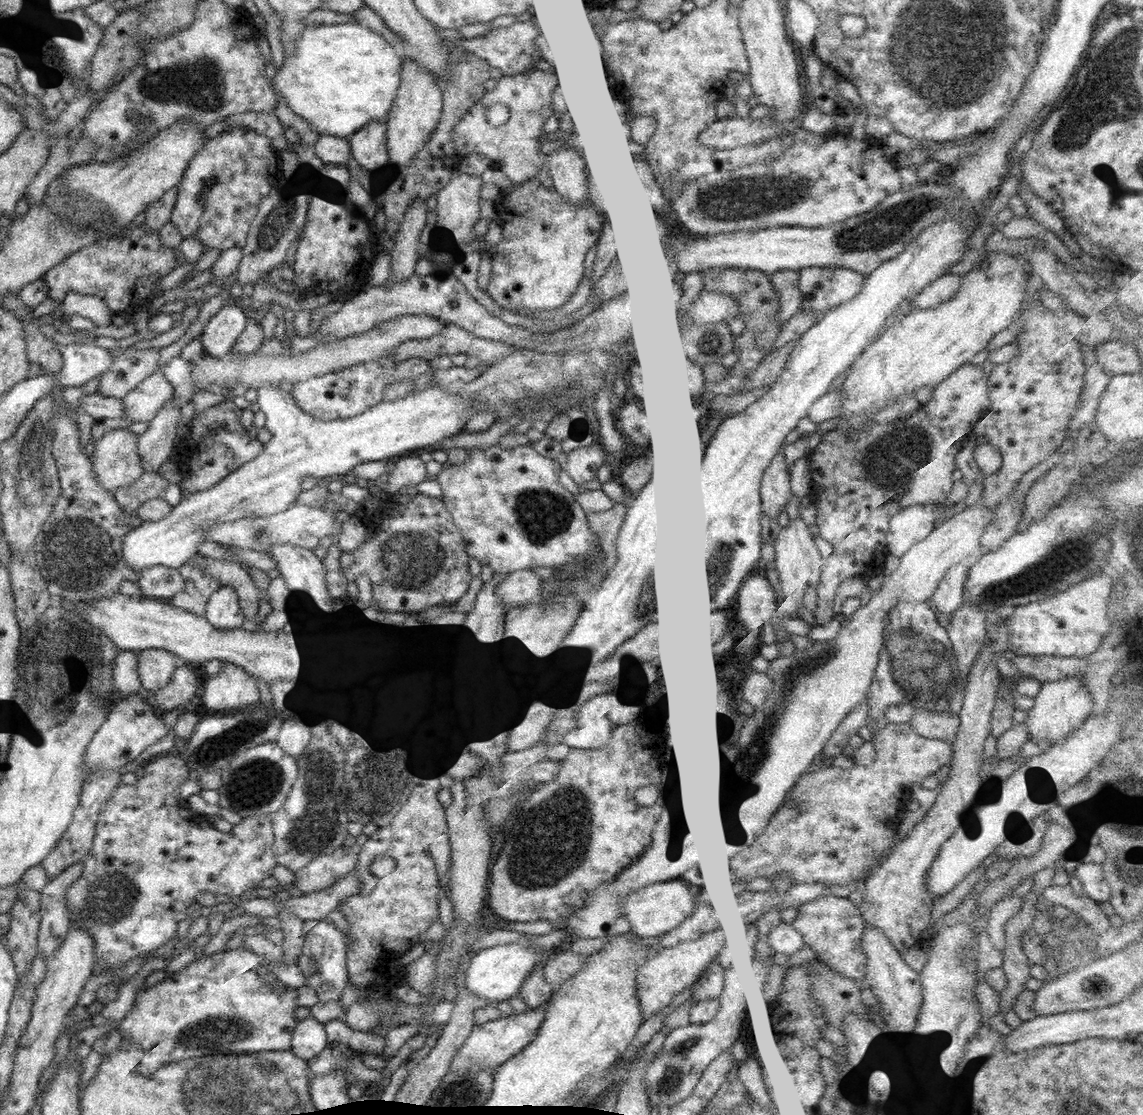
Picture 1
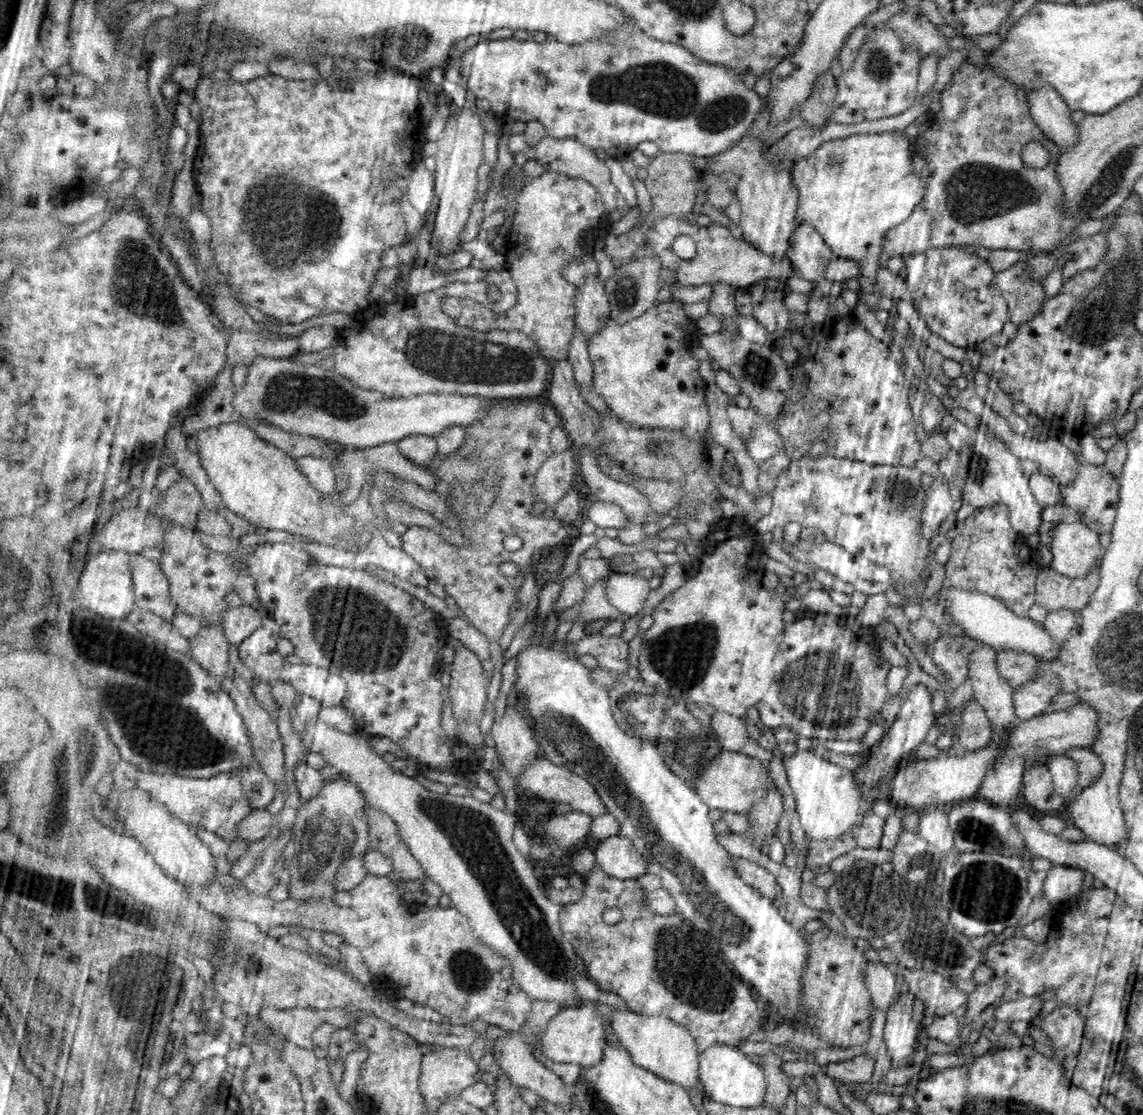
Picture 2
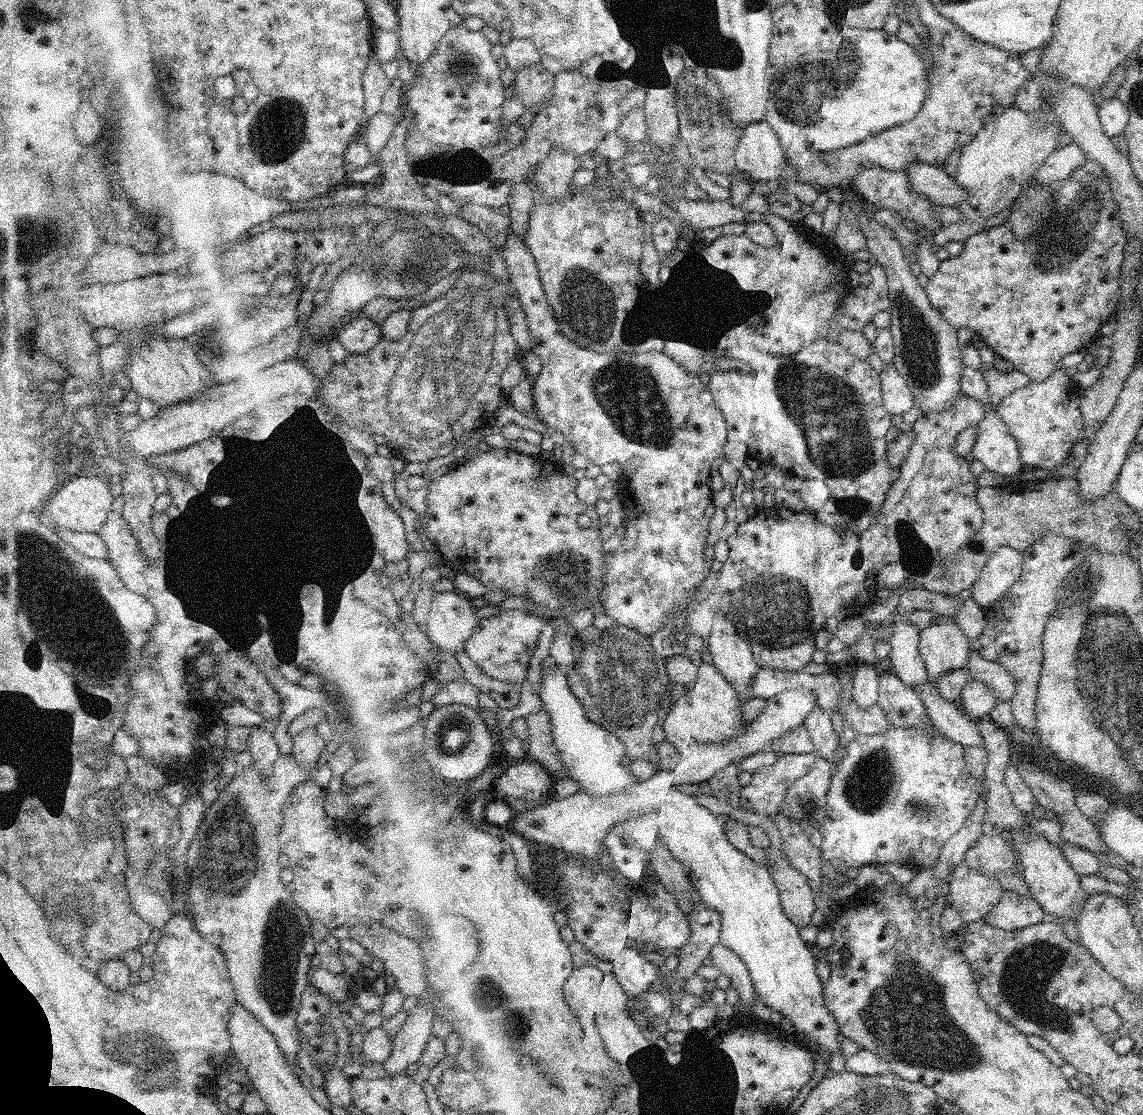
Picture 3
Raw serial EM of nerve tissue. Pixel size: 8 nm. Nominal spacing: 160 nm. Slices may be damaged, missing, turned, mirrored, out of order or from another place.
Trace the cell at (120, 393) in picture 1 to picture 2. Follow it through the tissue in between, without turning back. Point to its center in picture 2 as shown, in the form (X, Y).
(1053, 459)

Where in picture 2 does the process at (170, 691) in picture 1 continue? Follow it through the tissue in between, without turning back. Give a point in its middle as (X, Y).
(1038, 789)

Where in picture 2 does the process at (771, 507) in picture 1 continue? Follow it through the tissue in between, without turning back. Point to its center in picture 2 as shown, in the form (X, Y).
(490, 483)

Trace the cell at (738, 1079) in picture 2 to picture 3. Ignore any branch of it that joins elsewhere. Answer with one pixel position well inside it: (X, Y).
(636, 973)

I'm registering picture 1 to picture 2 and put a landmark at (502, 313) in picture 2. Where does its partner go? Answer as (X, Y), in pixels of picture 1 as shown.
(728, 155)

